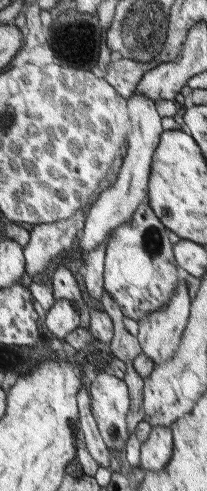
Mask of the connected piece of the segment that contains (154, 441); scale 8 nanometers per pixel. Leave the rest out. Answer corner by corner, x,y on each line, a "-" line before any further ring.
152,426
151,434
145,443
141,443
140,468
149,471
161,471
172,458
173,434
170,427

